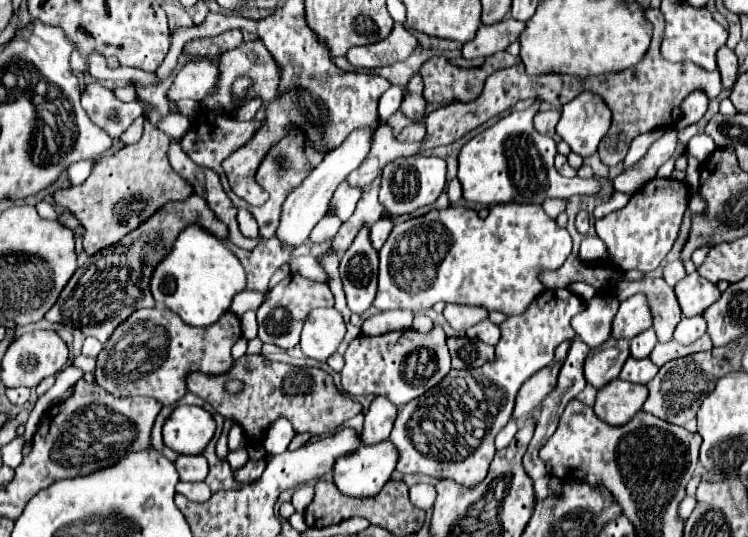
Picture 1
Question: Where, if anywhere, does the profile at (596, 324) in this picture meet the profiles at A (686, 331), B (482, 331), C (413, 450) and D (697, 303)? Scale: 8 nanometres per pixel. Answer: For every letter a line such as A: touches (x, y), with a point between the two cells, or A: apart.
A: apart
B: apart
C: touches (575, 316)
D: apart

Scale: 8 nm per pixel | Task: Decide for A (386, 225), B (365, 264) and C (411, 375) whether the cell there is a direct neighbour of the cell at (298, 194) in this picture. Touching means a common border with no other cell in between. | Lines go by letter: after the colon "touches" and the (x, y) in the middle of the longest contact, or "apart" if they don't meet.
A: apart
B: apart
C: apart

